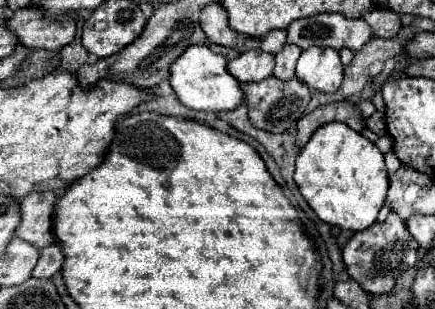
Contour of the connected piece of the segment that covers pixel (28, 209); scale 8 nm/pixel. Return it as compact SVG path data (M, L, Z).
M30 193L22 205L22 221L20 227L16 229L16 235L36 247L48 247L54 243L54 233L52 233L52 213L54 213L54 203L56 203L56 193Z

